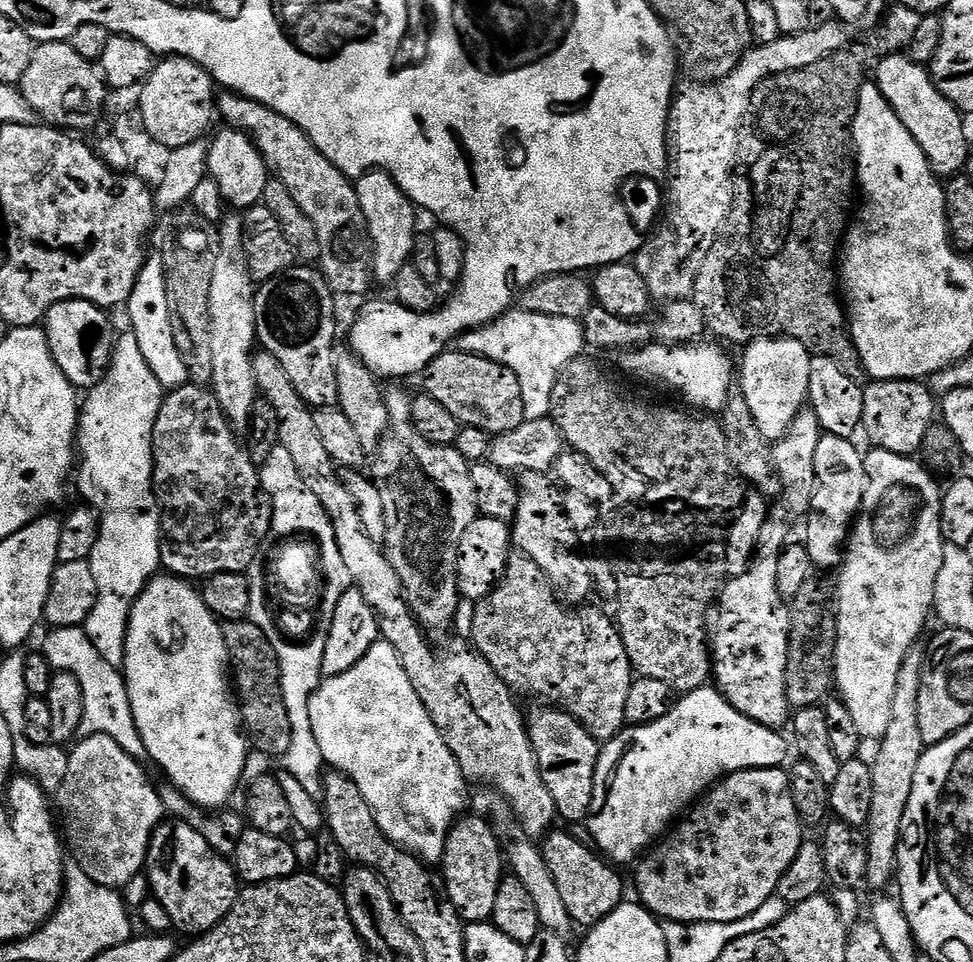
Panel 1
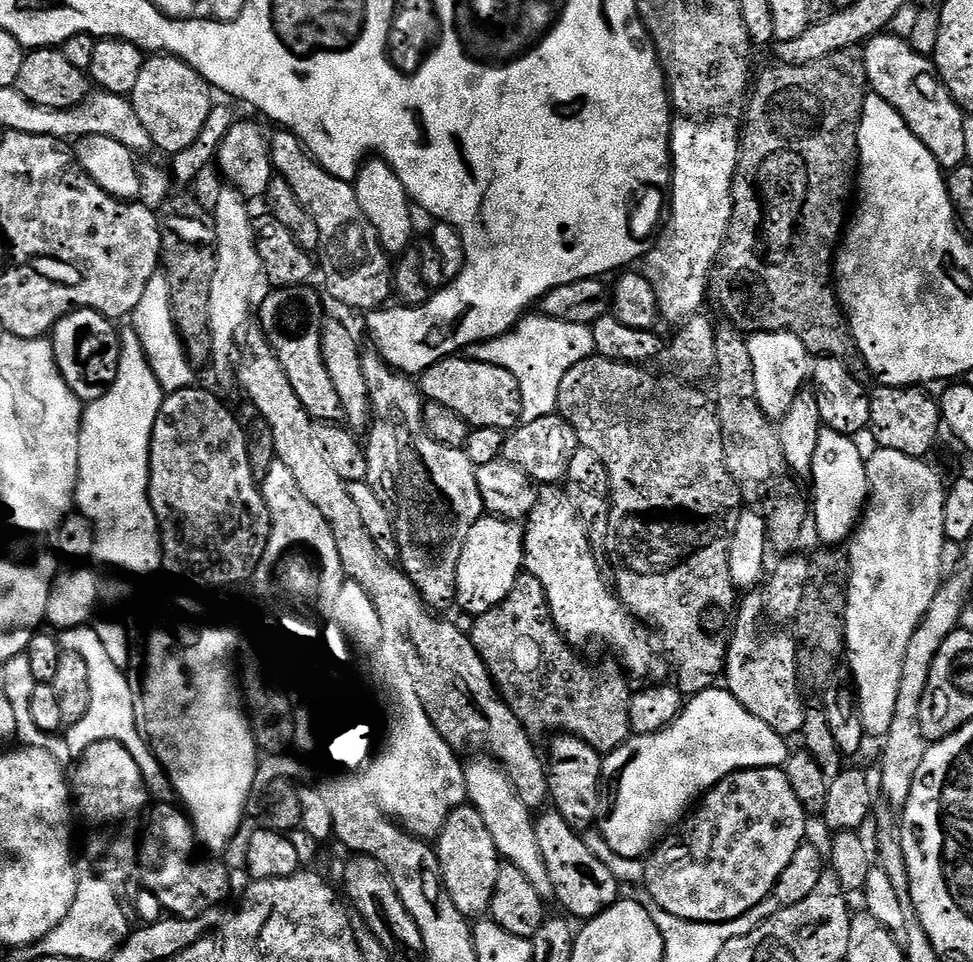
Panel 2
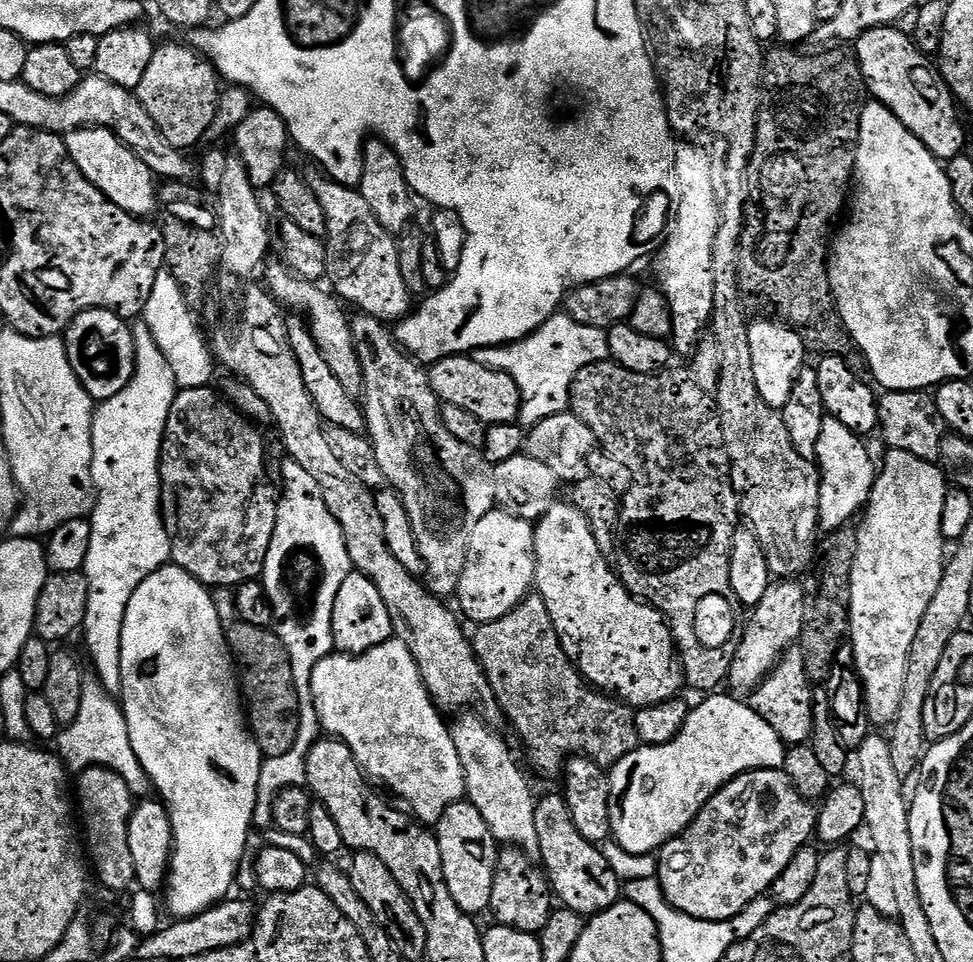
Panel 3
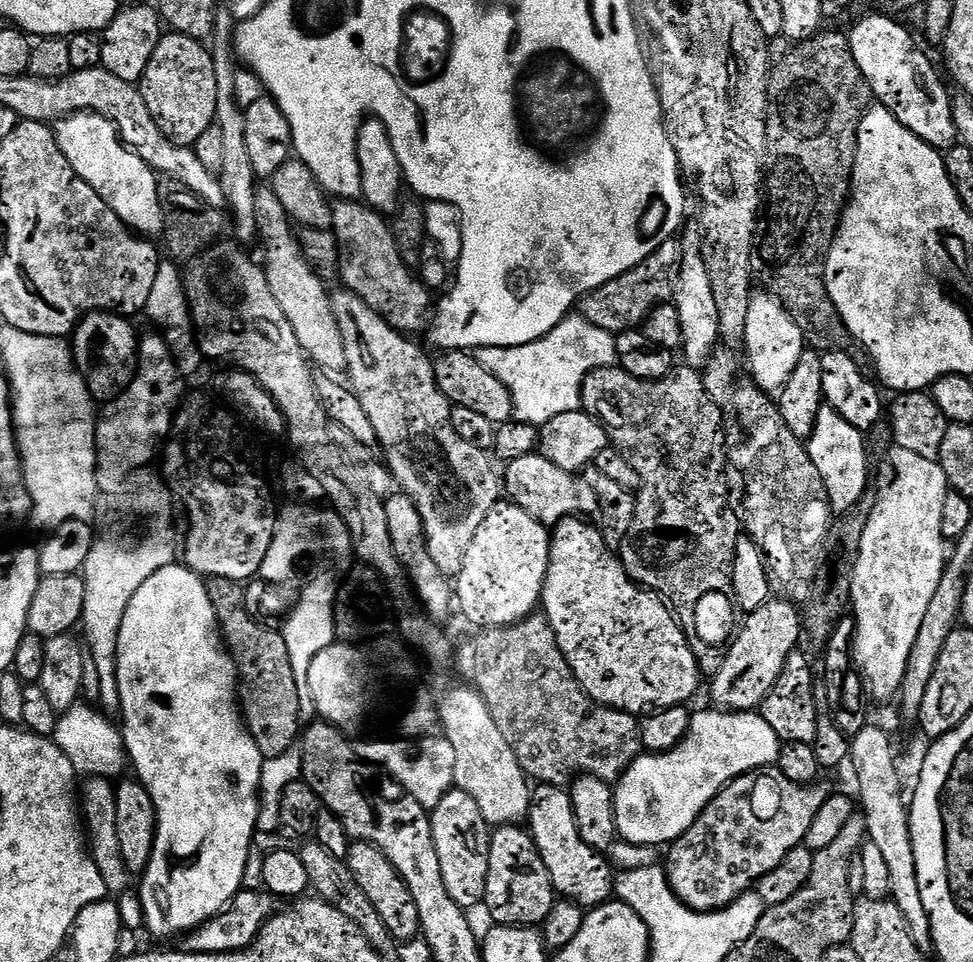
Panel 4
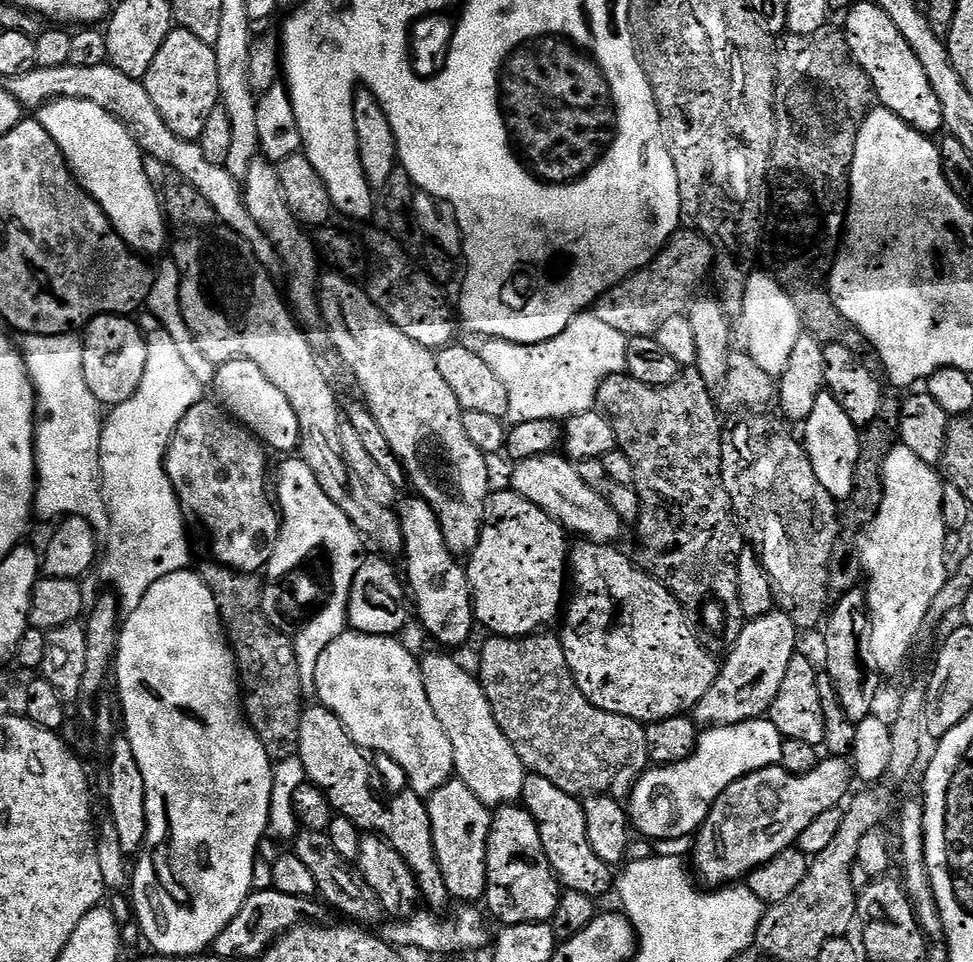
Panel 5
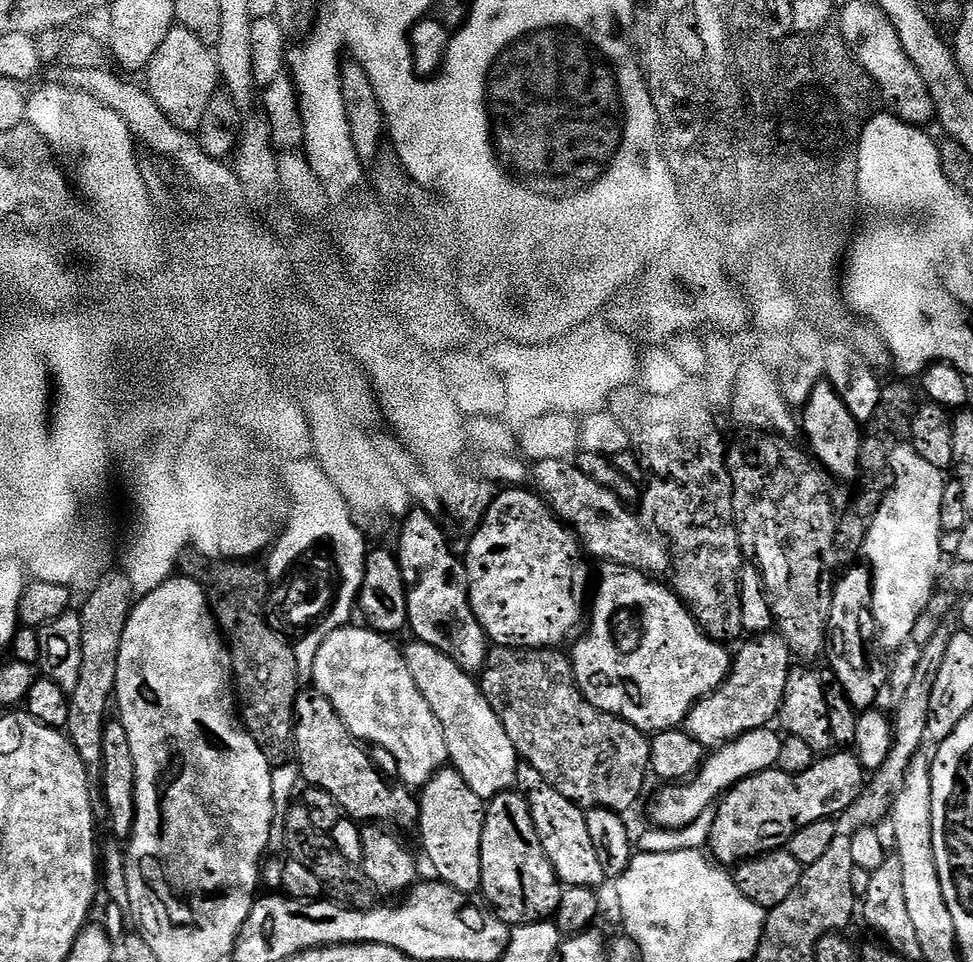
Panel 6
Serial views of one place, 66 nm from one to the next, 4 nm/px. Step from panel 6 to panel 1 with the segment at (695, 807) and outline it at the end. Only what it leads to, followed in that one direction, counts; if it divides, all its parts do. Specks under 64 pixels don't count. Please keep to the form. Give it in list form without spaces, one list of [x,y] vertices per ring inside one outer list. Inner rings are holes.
[[[712,686],[683,693],[670,711],[654,722],[625,727],[624,731],[607,741],[600,750],[594,778],[594,798],[586,821],[593,845],[609,861],[617,865],[631,865],[649,847],[647,844],[655,836],[663,837],[673,821],[689,805],[699,801],[724,777],[733,772],[744,772],[747,768],[781,767],[788,756],[788,748],[780,735],[779,731],[762,726],[734,710],[734,706],[730,706],[722,693]]]

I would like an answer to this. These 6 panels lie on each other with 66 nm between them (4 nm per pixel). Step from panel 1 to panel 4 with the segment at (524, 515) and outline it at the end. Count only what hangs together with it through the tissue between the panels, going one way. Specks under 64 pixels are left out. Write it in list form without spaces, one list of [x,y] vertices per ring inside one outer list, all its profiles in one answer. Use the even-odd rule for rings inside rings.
[[[579,515],[560,520],[551,529],[550,562],[544,583],[542,612],[558,638],[558,646],[592,703],[643,718],[663,708],[687,705],[700,688],[702,673],[688,635],[680,627],[664,597],[631,580],[619,555],[614,554],[595,523],[587,524]]]

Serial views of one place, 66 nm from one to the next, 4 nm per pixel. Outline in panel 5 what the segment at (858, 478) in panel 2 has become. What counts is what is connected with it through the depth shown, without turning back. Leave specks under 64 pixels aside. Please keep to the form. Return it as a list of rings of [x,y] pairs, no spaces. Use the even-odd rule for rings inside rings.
[[[822,390],[814,402],[814,410],[802,424],[802,429],[802,443],[814,466],[814,474],[818,474],[818,482],[831,494],[833,500],[848,500],[856,488],[856,463],[860,449],[860,432],[856,424],[850,422],[850,418],[846,418],[846,410],[838,406],[835,398],[826,390]]]

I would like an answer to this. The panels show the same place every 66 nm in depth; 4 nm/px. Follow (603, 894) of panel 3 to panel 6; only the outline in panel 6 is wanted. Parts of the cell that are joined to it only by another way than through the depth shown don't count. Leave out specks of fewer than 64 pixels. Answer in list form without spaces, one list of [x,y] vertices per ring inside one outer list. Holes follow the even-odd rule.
[[[523,762],[516,766],[515,787],[532,807],[534,826],[546,850],[546,858],[550,858],[561,885],[599,889],[600,883],[605,883],[606,877],[598,862],[598,850],[594,850],[594,842],[590,838],[590,826],[586,826],[585,809],[570,802],[570,798],[562,798],[562,794],[558,794],[558,790],[554,790],[552,783],[542,778],[542,774],[534,770],[534,766]]]

